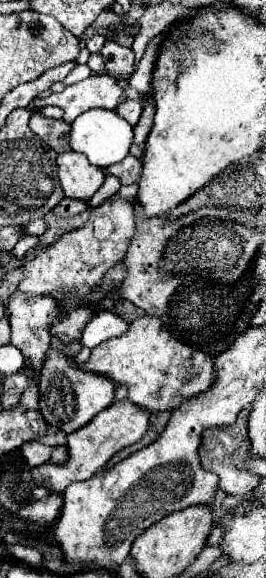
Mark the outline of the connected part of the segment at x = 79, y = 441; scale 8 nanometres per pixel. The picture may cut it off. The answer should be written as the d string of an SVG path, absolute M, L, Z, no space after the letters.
M129 399L111 403L99 415L95 415L93 421L89 421L85 427L81 427L69 435L69 439L67 439L69 459L65 465L47 463L47 465L31 469L35 483L43 483L47 489L53 487L57 493L63 493L67 489L67 485L71 485L73 481L85 481L85 479L93 477L117 451L137 443L143 437L143 433L149 427L149 419L151 419L151 413L141 409L139 405L131 403Z

